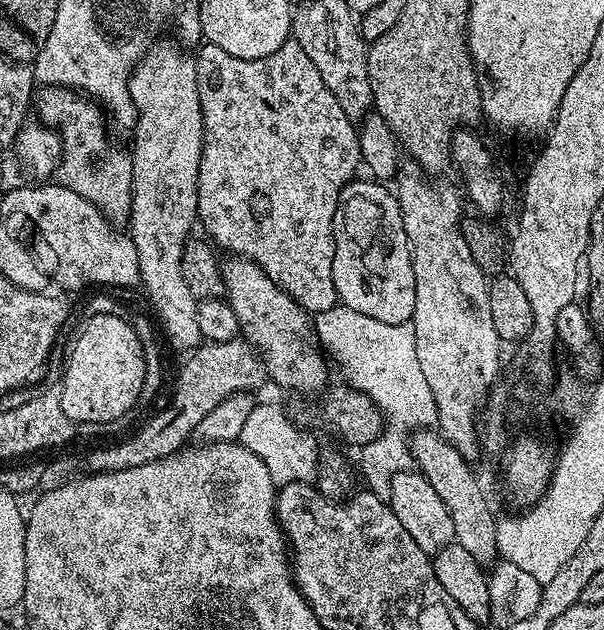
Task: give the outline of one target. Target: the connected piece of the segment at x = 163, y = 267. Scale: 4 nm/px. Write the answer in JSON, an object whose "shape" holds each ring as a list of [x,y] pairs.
{"shape":[[[158,41],[138,60],[130,72],[130,101],[134,105],[136,118],[132,124],[134,131],[134,184],[132,185],[132,206],[128,220],[128,234],[136,245],[138,277],[141,286],[146,286],[146,295],[154,306],[161,334],[174,347],[194,349],[203,342],[200,324],[196,322],[196,305],[192,289],[184,281],[180,269],[182,247],[191,238],[190,226],[195,226],[198,218],[198,170],[202,156],[202,106],[198,92],[196,65],[191,56],[181,51],[172,42]]]}

